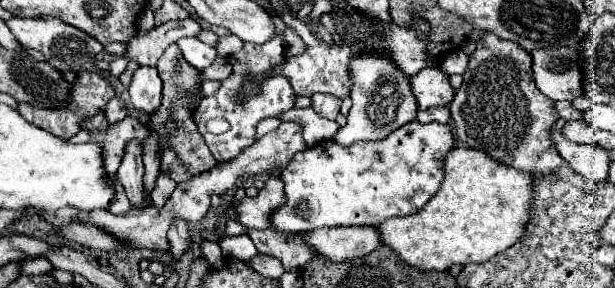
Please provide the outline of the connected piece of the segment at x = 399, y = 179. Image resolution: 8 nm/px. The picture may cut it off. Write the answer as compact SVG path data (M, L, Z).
M410 121L386 139L374 143L340 147L324 141L310 147L294 155L280 173L286 185L286 203L270 215L270 229L300 233L342 225L378 227L390 217L414 215L436 195L444 179L444 157L452 147L450 127L436 121L428 125Z

